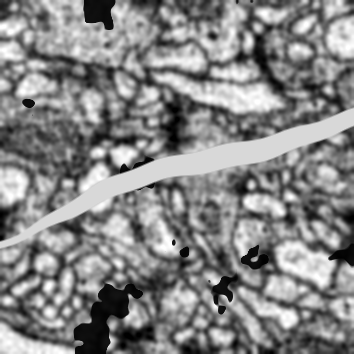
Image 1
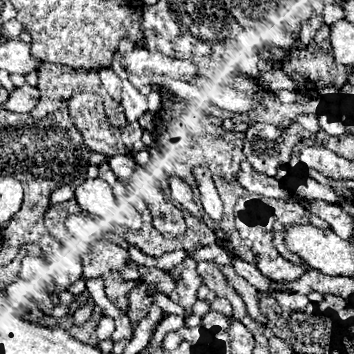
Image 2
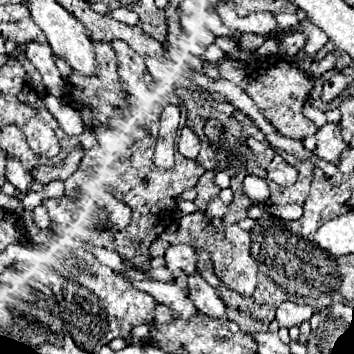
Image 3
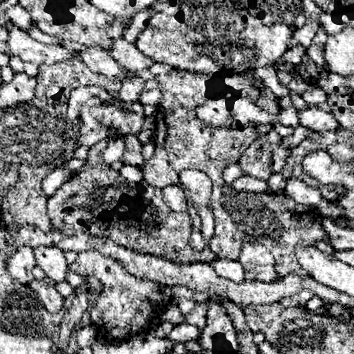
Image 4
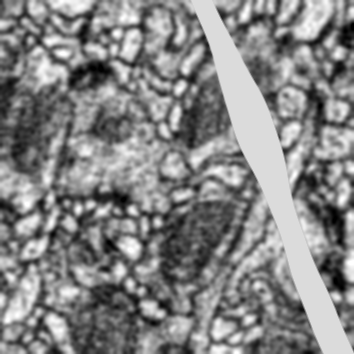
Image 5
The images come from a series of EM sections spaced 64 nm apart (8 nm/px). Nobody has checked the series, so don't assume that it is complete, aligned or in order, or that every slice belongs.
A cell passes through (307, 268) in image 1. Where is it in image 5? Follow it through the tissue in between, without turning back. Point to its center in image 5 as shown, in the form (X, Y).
(318, 11)

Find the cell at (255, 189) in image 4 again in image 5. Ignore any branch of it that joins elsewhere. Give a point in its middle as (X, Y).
(175, 119)

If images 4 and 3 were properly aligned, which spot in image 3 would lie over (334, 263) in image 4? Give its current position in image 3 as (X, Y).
(53, 35)

